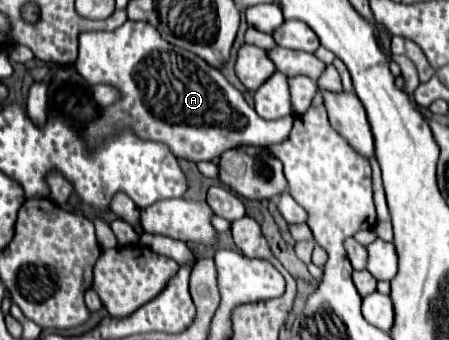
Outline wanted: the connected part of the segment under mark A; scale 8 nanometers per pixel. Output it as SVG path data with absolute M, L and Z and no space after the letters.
M126 20L120 28L112 32L82 32L80 34L80 54L76 60L78 74L88 84L112 84L120 90L122 98L104 110L104 116L86 128L86 140L90 146L100 144L108 134L122 126L130 126L140 138L164 142L178 158L186 158L192 162L200 160L218 160L222 152L238 148L238 146L272 146L282 142L292 130L292 116L280 120L264 120L256 114L254 108L248 106L244 96L228 84L228 80L220 74L218 68L210 66L206 60L172 46L166 42L154 26L146 22Z

